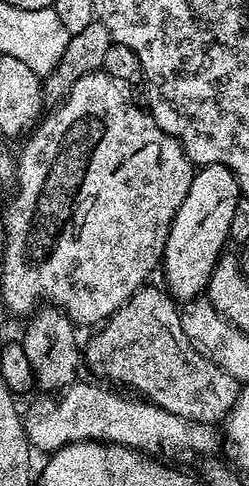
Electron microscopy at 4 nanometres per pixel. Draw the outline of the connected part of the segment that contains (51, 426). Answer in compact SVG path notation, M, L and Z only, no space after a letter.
M82 380L72 382L54 396L41 397L25 410L22 419L27 440L36 451L54 452L71 442L112 442L152 456L187 454L190 450L207 456L219 442L210 425L173 416L173 412L165 412L146 400L133 402Z

